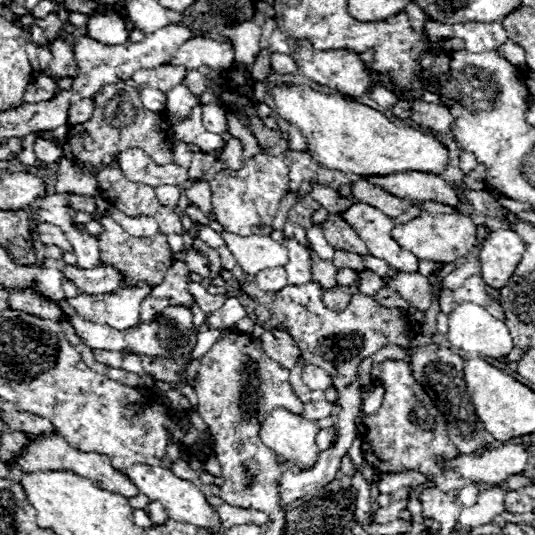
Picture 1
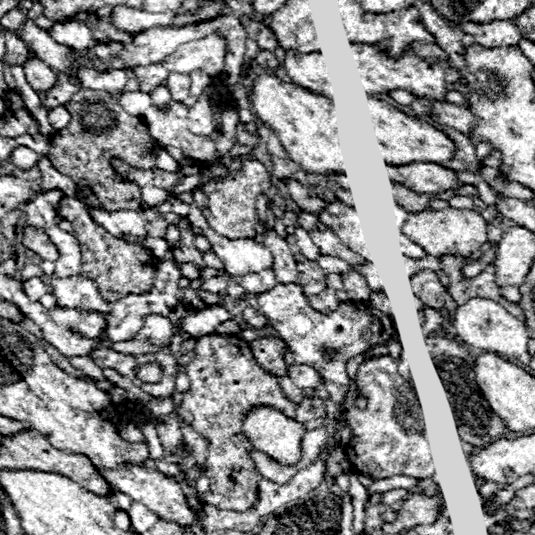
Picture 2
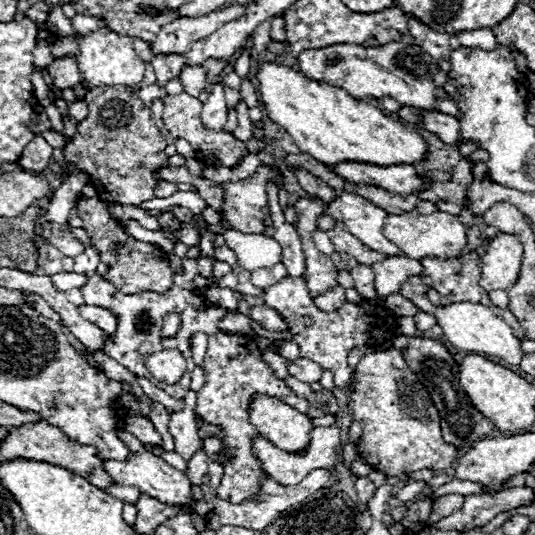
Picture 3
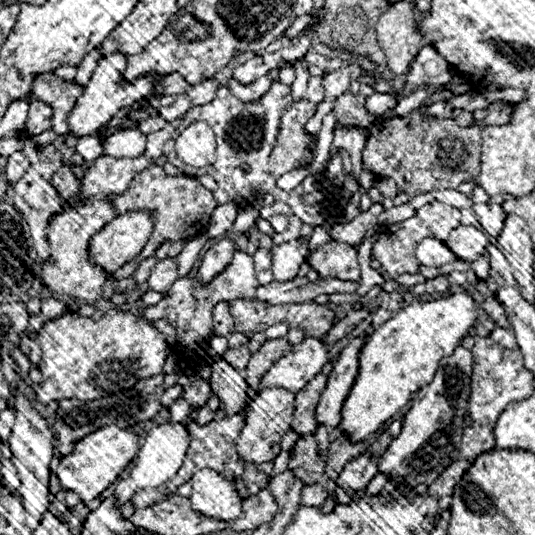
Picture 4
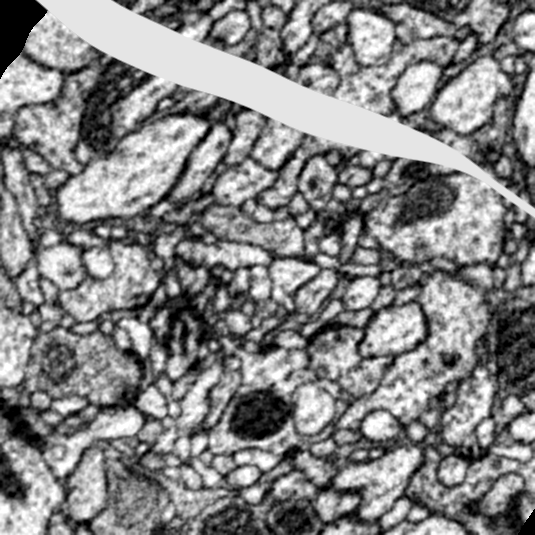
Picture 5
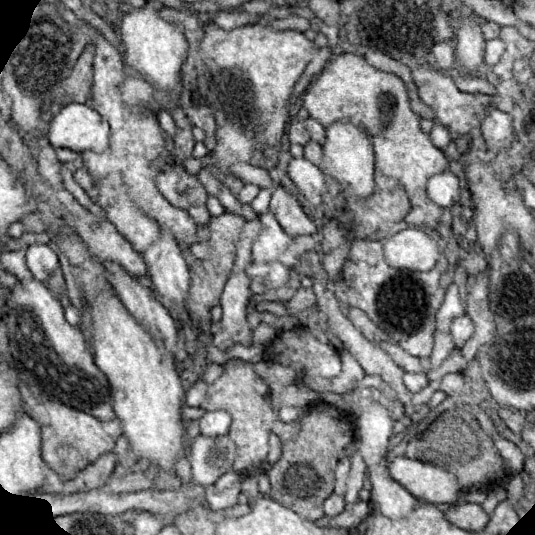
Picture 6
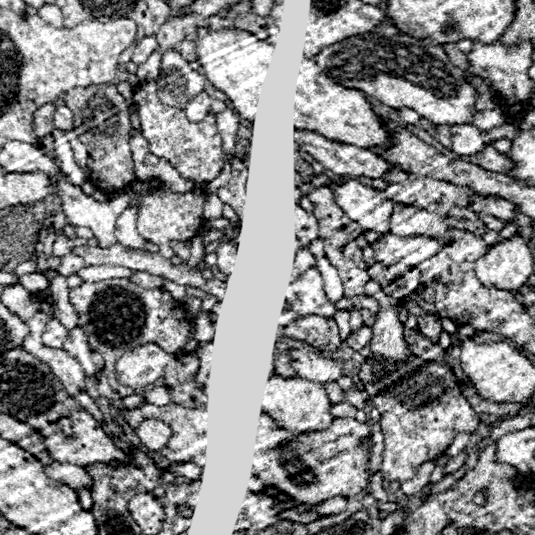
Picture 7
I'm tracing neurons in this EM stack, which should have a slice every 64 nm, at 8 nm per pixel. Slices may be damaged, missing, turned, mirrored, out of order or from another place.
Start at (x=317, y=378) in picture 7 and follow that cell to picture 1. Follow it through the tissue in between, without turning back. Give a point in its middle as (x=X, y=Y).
(x=315, y=379)

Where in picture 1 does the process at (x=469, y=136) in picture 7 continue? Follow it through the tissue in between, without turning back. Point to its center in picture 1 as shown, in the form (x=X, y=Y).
(x=437, y=117)

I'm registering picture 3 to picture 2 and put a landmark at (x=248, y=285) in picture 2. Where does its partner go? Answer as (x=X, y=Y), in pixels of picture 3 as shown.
(x=259, y=282)

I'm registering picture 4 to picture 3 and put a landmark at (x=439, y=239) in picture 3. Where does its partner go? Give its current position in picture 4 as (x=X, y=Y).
(x=255, y=441)

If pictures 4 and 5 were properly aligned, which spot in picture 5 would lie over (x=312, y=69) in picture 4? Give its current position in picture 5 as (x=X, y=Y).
(x=181, y=466)

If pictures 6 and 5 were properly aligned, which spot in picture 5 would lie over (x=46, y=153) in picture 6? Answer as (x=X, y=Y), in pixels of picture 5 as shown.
(x=338, y=10)

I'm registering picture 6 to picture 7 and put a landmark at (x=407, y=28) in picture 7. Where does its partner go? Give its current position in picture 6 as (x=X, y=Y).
(x=21, y=384)

